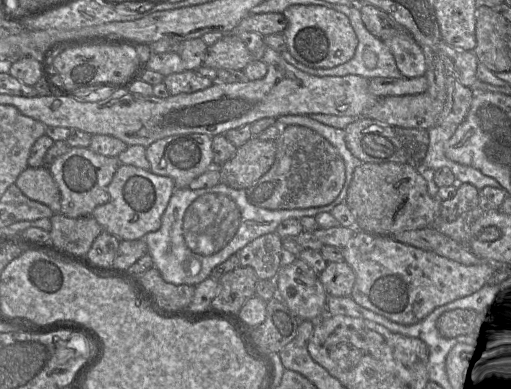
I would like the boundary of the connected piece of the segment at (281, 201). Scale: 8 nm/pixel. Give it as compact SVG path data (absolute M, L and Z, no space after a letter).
M288 125L275 140L276 155L270 170L246 190L249 202L269 210L322 207L341 193L345 181L345 164L325 138L300 125Z

